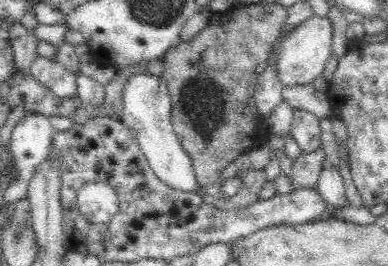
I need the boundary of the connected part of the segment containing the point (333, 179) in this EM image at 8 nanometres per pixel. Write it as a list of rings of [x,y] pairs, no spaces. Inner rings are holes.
[[[323,158],[320,161],[320,172],[315,188],[328,205],[328,210],[336,205],[342,206],[347,202],[339,169],[335,163],[331,163],[327,158]]]

